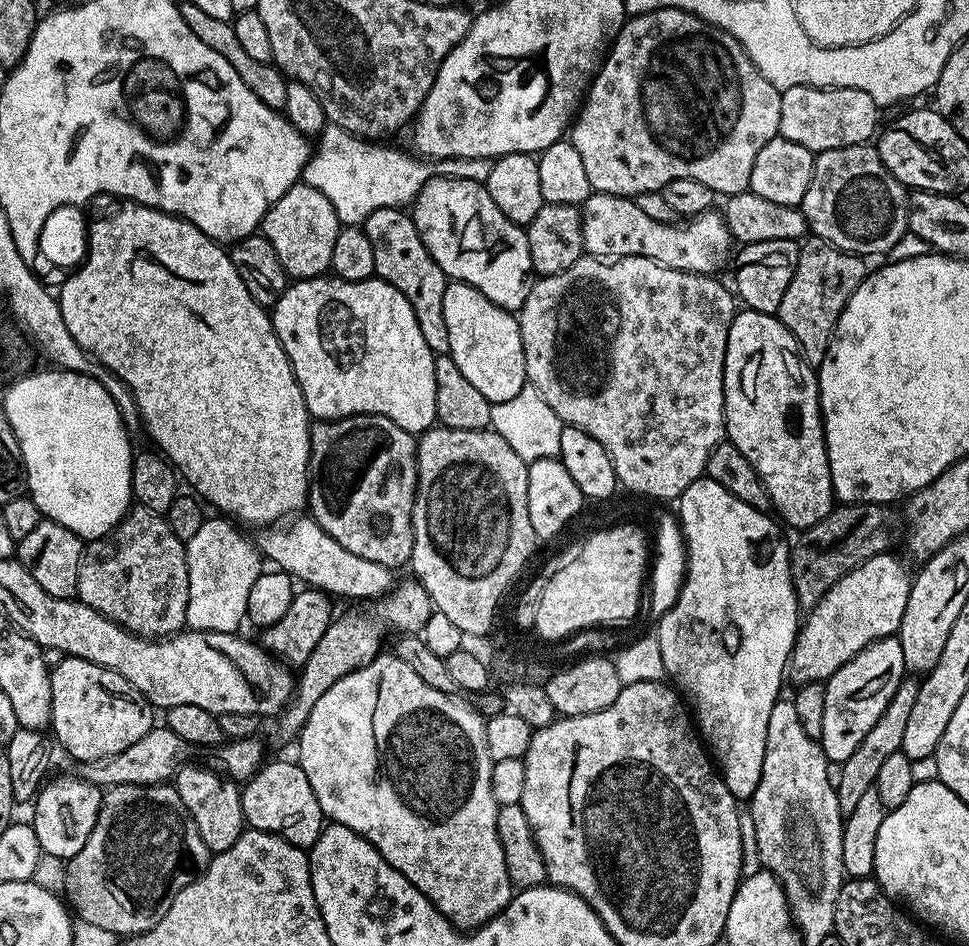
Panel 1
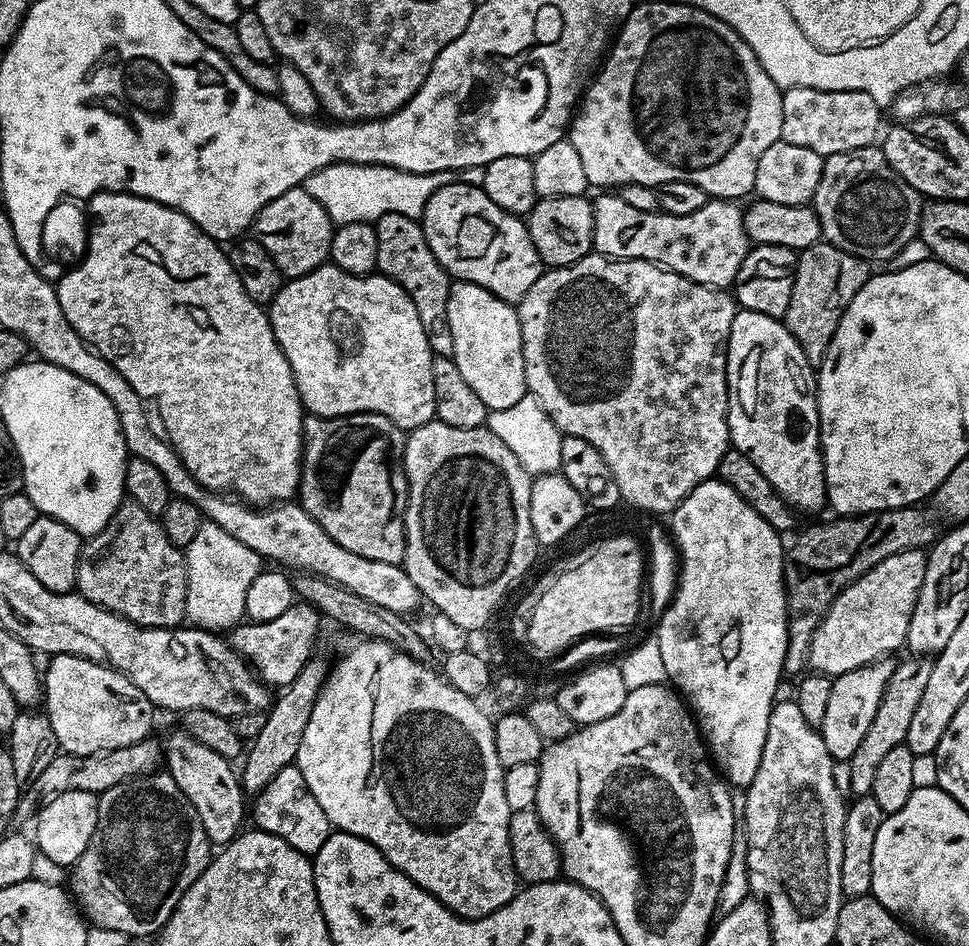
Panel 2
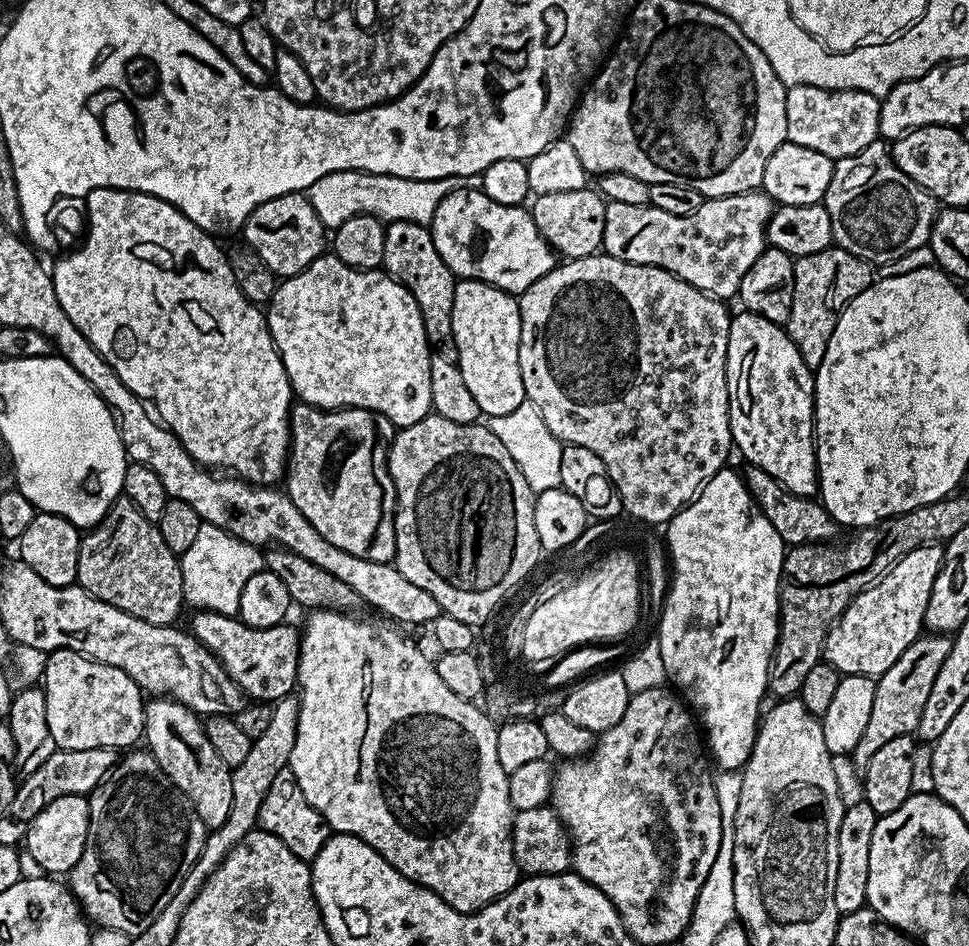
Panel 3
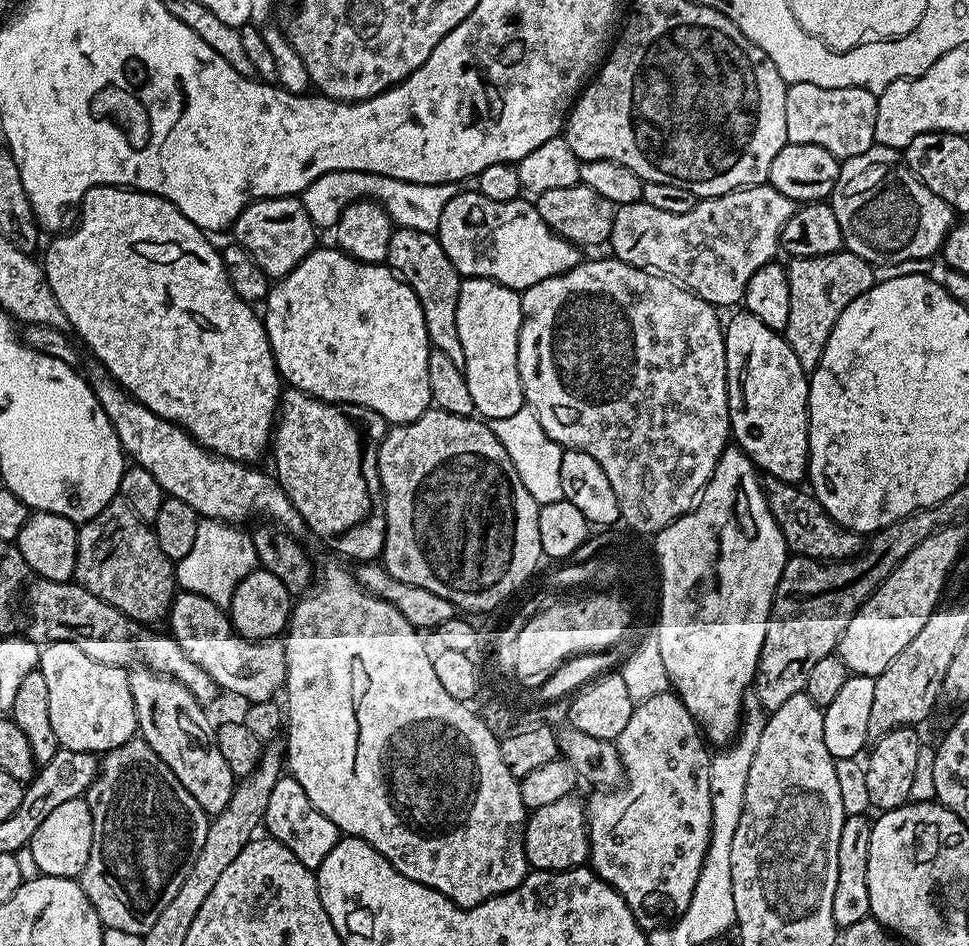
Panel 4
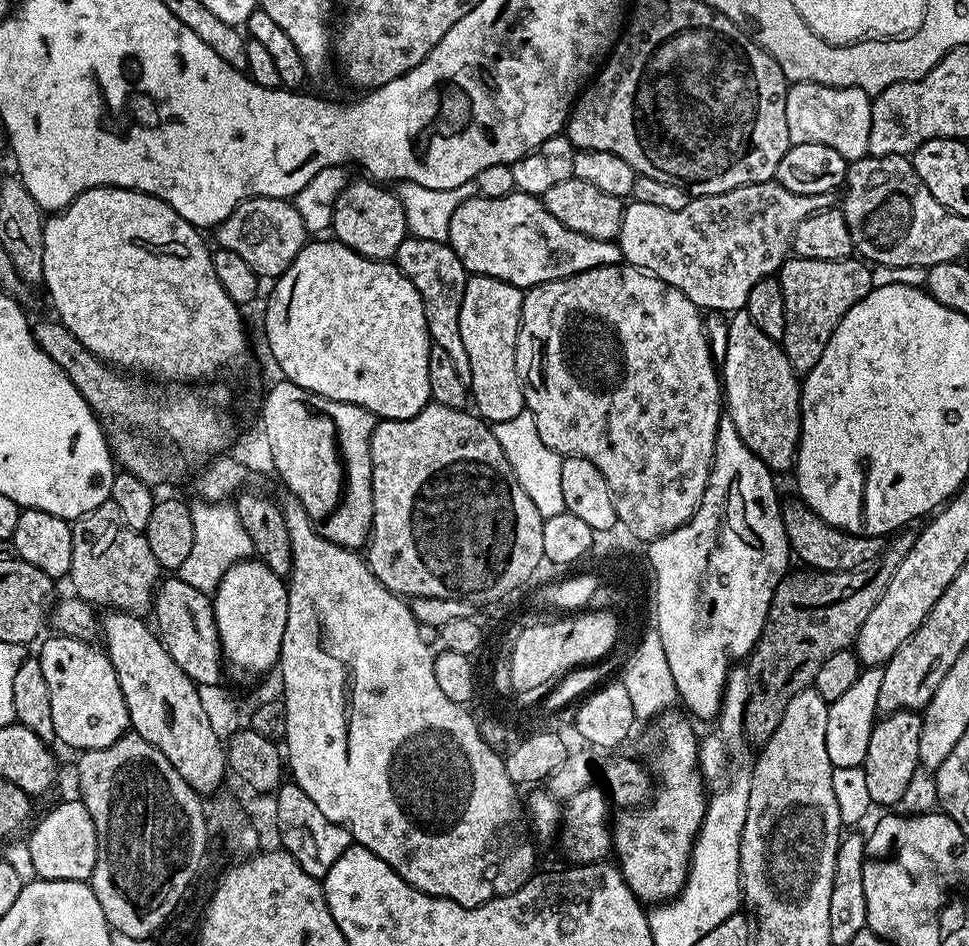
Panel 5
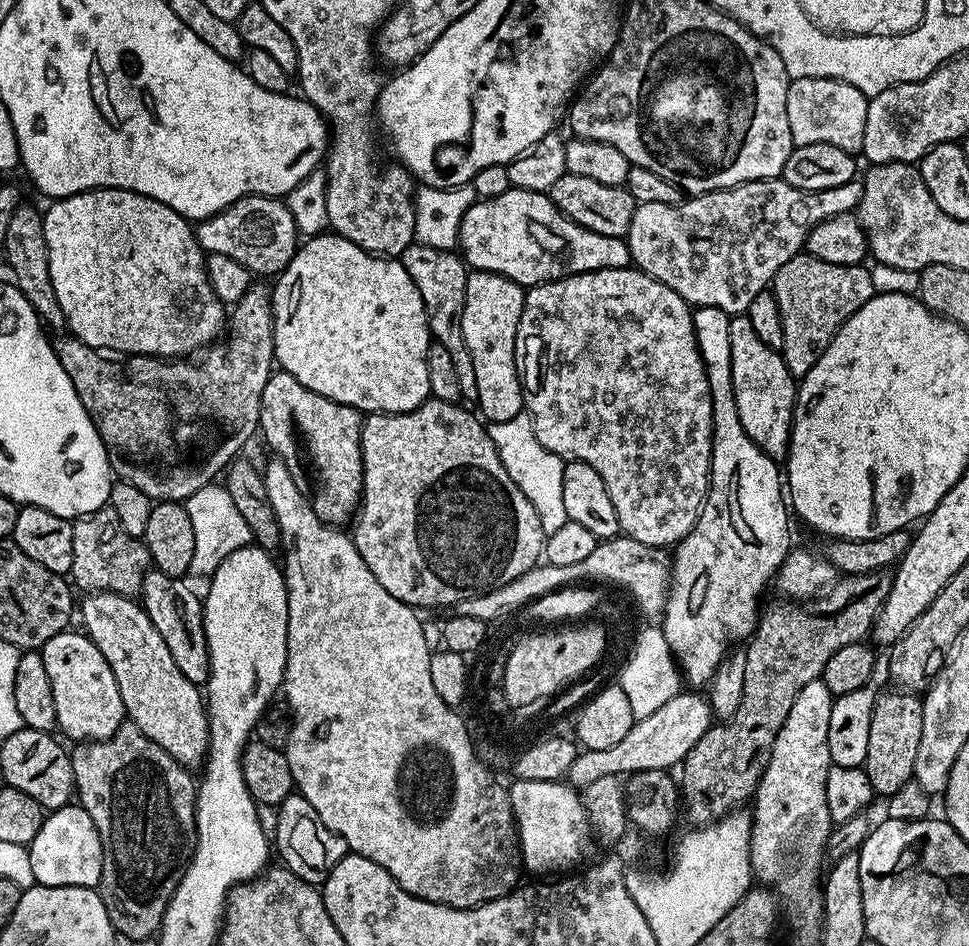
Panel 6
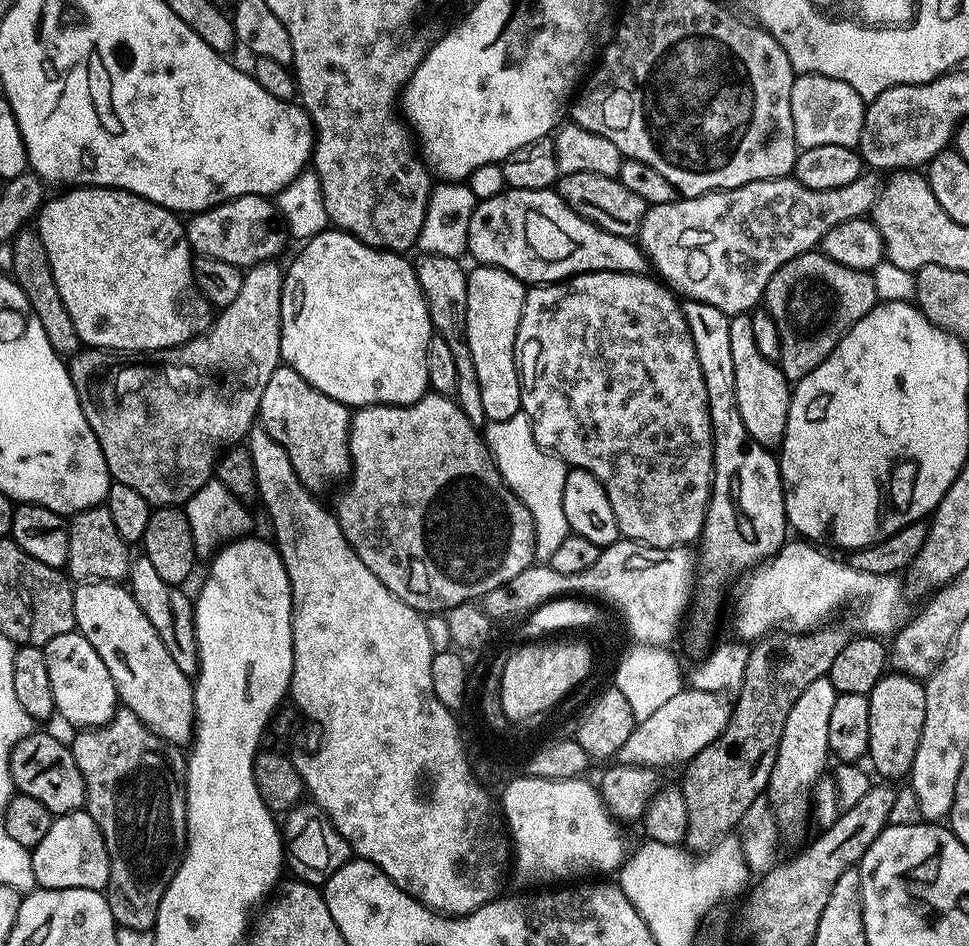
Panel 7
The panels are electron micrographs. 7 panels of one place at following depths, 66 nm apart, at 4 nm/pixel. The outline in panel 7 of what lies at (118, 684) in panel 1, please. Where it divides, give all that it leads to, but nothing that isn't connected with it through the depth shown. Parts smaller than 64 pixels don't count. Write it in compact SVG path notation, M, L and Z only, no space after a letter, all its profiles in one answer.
M73 630L66 634L58 634L58 638L50 638L48 644L43 645L46 658L46 674L50 674L50 690L54 690L54 702L56 712L68 724L73 724L73 729L98 728L105 724L118 710L118 697L116 683L110 678L110 670L106 670L106 662L98 658L98 650L86 642L86 638L79 630Z

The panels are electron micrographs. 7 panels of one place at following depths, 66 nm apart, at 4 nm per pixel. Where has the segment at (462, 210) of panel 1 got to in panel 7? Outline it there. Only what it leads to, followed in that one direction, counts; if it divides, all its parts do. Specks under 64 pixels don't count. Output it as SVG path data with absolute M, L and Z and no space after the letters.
M508 188L500 192L494 198L486 198L477 203L474 214L470 218L470 234L468 235L468 252L470 256L476 259L480 264L489 264L495 268L506 270L510 274L514 274L519 280L524 281L525 285L535 286L537 284L555 284L557 280L567 280L570 276L581 276L584 272L638 272L641 274L649 271L650 265L648 257L640 248L639 243L635 239L627 236L619 236L618 234L610 234L606 230L602 230L598 226L594 226L594 222L590 222L586 218L582 218L574 210L570 210L570 206L563 200L560 193L552 188L543 188L542 190L522 190L521 188Z

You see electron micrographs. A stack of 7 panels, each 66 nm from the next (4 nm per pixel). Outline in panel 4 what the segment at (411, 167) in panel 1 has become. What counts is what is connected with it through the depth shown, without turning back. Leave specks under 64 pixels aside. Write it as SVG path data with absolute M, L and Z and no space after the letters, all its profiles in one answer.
M331 172L310 182L310 186L304 188L302 199L306 214L310 214L313 224L320 230L335 229L342 210L346 210L346 206L350 206L354 201L374 200L384 205L393 225L436 234L440 230L442 210L446 210L446 202L450 202L450 198L454 198L461 191L459 183L415 184L369 172Z

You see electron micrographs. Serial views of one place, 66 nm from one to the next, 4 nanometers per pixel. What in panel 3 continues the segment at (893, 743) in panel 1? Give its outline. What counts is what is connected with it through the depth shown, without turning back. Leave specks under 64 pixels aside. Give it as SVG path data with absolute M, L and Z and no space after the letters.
M922 634L910 646L906 646L906 650L902 650L902 658L898 658L898 662L890 666L890 670L878 677L874 690L874 706L870 706L866 730L862 730L862 738L858 738L858 746L850 754L860 770L867 767L874 754L882 746L886 746L886 742L915 733L930 690L934 686L934 678L938 678L938 670L942 670L942 662L946 662L946 654L950 654L951 649L951 635Z

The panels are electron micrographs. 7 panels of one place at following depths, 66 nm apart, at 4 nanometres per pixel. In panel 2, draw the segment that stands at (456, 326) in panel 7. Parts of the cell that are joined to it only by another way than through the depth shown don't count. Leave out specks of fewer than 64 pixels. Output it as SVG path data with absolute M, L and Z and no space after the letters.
M382 214L374 221L378 234L377 269L388 276L406 294L418 310L418 319L422 321L422 330L426 330L426 342L430 342L433 357L454 354L454 338L450 338L450 326L446 318L446 302L452 289L450 277L445 268L434 258L434 250L426 242L426 234L420 220L411 220L402 214Z

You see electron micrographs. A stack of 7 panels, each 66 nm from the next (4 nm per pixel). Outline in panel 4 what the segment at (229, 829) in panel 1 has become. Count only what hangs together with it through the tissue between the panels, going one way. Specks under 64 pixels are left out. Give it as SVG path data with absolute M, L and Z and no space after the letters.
M147 666L139 667L128 672L139 735L148 743L150 750L154 750L154 754L174 770L174 778L194 794L204 812L215 814L226 810L238 780L232 775L230 766L226 766L226 758L222 758L222 750L216 744L213 721L208 721L204 713L207 712L205 705L194 698L194 694L190 694L190 690L186 690L176 677L153 672Z

